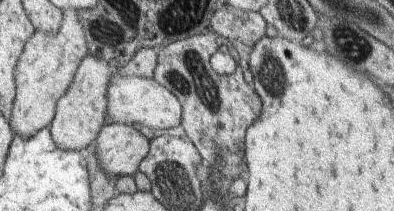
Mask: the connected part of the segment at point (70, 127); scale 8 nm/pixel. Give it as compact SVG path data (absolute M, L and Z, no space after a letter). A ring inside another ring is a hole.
M91 50L80 62L77 74L73 78L65 96L57 101L56 111L49 126L53 142L61 150L85 151L96 140L97 133L105 125L107 110L107 92L109 82L114 75L114 65L102 52Z

